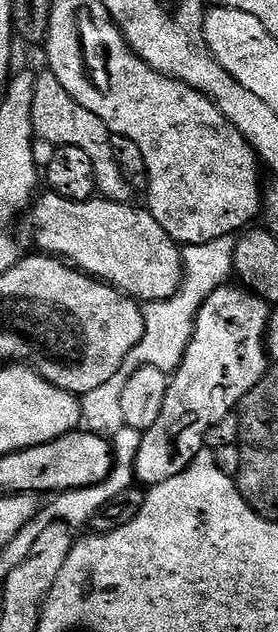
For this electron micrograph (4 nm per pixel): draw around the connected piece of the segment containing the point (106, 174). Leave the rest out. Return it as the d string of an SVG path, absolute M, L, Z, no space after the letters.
M50 72L41 73L36 77L33 88L33 128L35 138L40 143L51 142L52 147L72 146L81 148L93 160L93 176L96 191L110 202L130 203L133 197L131 185L125 180L121 168L117 168L117 160L113 158L111 129L101 121L89 108L81 108L65 88L61 88L61 80Z

